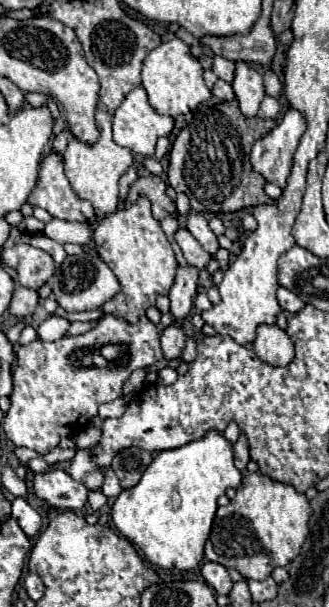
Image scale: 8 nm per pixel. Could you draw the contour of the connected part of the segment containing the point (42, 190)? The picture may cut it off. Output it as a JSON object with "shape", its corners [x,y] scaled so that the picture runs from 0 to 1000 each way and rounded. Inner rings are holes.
{"shape":[[[161,244],[125,260],[119,300],[88,320],[82,336],[137,343],[161,359],[216,362],[216,366],[271,366],[289,359],[289,343],[271,329],[240,326],[191,280],[191,257]]]}

